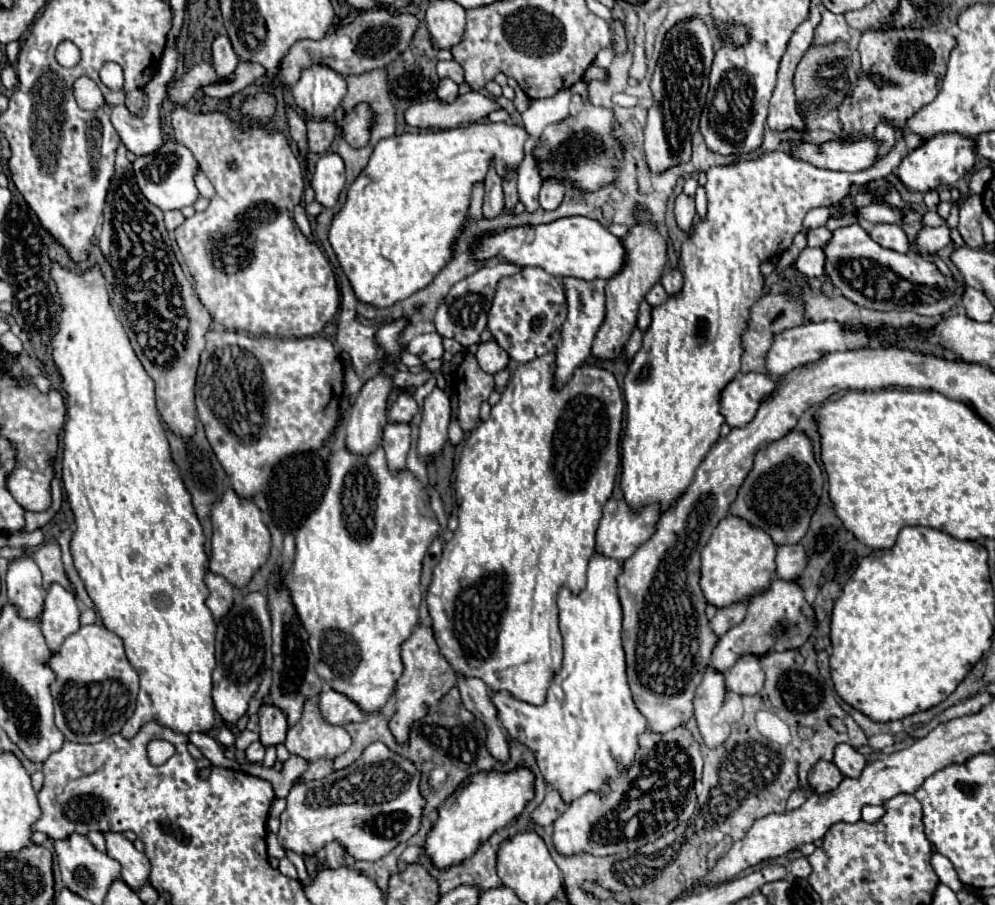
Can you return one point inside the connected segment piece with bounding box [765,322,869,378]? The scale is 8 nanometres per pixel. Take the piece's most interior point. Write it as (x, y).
(807, 343)

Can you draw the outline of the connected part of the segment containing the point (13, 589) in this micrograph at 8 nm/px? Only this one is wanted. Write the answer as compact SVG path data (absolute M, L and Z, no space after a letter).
M23 554L11 562L7 572L7 592L11 606L19 610L21 618L39 620L43 612L45 590L41 586L41 570L29 558L29 554Z

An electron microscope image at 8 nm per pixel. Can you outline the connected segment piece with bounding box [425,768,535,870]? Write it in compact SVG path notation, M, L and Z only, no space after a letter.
M517 768L515 772L481 772L467 778L455 792L439 806L439 820L425 840L425 852L433 866L445 870L471 858L495 830L515 820L525 804L533 798L533 772Z

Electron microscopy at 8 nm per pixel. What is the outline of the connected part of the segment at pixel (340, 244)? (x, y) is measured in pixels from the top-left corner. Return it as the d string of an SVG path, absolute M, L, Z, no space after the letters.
M485 122L449 130L423 130L423 134L405 132L401 136L381 140L373 150L367 168L351 184L347 202L343 210L335 214L329 228L329 242L355 290L355 296L361 302L385 308L429 286L439 270L453 260L453 248L467 220L473 184L483 182L491 166L501 178L505 178L507 172L517 170L525 158L525 140L527 132L523 126L507 122Z

